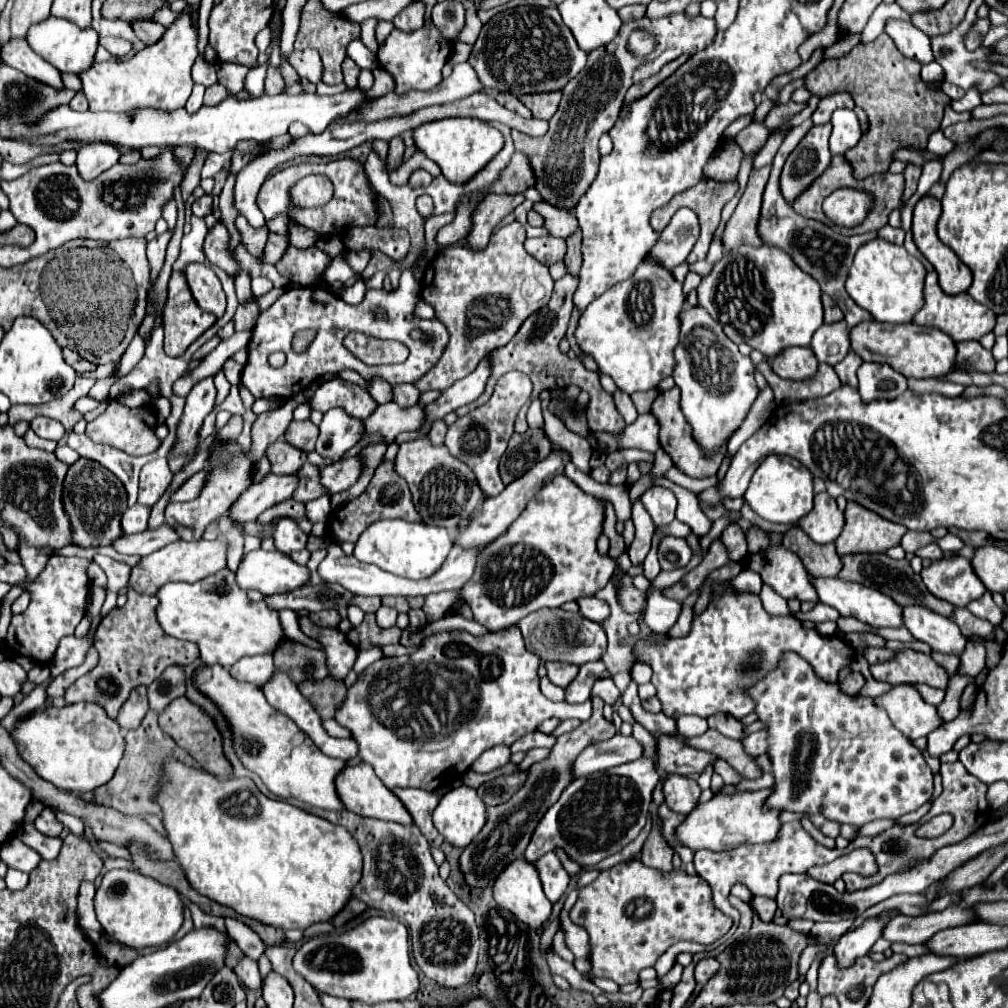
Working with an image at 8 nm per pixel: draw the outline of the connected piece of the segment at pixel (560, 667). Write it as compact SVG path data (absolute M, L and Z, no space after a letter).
M546 662L546 670L548 670L548 678L560 688L566 688L578 674L578 666L574 666L574 664Z

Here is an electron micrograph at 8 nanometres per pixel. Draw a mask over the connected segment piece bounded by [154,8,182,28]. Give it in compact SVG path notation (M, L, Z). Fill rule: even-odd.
M166 8L166 10L160 10L158 14L156 14L156 22L160 22L160 24L164 24L166 28L170 26L170 24L174 24L176 22L176 18L180 18L180 14L182 12L174 12L174 10L170 10L170 8Z

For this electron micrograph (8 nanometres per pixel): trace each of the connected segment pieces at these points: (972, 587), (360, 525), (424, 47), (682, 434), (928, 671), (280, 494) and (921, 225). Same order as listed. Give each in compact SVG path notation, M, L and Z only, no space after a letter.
M962 556L932 562L920 572L920 576L928 592L956 608L966 608L972 600L978 600L986 592L986 586L972 572L970 562Z
M390 460L380 462L380 466L376 468L368 488L358 498L350 500L348 504L340 506L336 512L332 512L328 516L328 536L334 542L352 542L354 544L358 540L358 536L372 522L382 520L382 518L402 518L402 520L408 520L408 522L420 522L420 516L418 516L418 512L414 510L414 504L412 504L408 484L402 476L396 474L394 462L390 462Z
M424 22L418 32L402 32L394 28L390 36L384 40L384 44L378 50L378 62L384 70L388 70L396 80L396 92L410 92L410 90L432 90L442 80L442 68L446 64L446 58L450 52L440 52L444 36L440 36L440 30L432 22Z
M674 386L668 392L660 392L652 404L652 414L660 422L660 446L664 448L664 452L668 452L668 456L672 458L676 468L684 470L684 474L690 478L708 478L718 472L726 452L720 452L720 456L716 456L712 460L708 460L704 456L704 452L700 452L700 446L696 444L696 440L692 440L692 426L684 420L684 414L680 410L680 388Z
M912 650L896 652L896 658L892 662L870 666L870 674L874 676L874 680L888 684L928 684L940 690L946 690L950 680L948 672L930 656Z
M266 474L260 482L250 486L240 494L240 498L230 506L230 520L232 522L248 522L256 520L264 510L270 506L292 498L292 492L298 486L296 476L276 476L276 474Z
M932 196L920 198L918 204L916 204L916 208L914 208L912 234L914 234L914 242L916 242L918 250L920 250L920 252L924 254L924 258L934 266L934 270L936 270L936 274L938 274L938 284L940 284L940 288L942 288L946 294L954 296L954 294L962 294L962 292L966 292L966 290L970 288L970 284L972 284L972 272L970 272L970 268L968 268L966 264L962 264L960 258L958 258L950 248L946 248L946 246L940 242L940 238L936 236L936 222L938 222L940 214L942 214L940 200L936 200L936 198L932 198Z

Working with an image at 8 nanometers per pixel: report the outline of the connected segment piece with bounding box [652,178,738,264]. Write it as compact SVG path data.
M702 178L696 186L688 188L686 192L676 194L668 204L664 204L664 208L658 208L656 212L652 212L652 228L656 228L656 232L662 232L666 228L666 224L670 222L670 218L674 216L674 212L678 208L682 208L682 206L688 206L698 216L698 222L700 222L700 238L694 244L692 252L688 254L688 260L686 262L688 264L694 264L696 260L704 260L706 254L708 254L708 246L710 246L710 242L714 238L714 232L716 232L716 228L720 224L720 212L734 198L736 192L738 192L738 182L736 180L734 182L718 182L718 180L712 180L712 178Z

